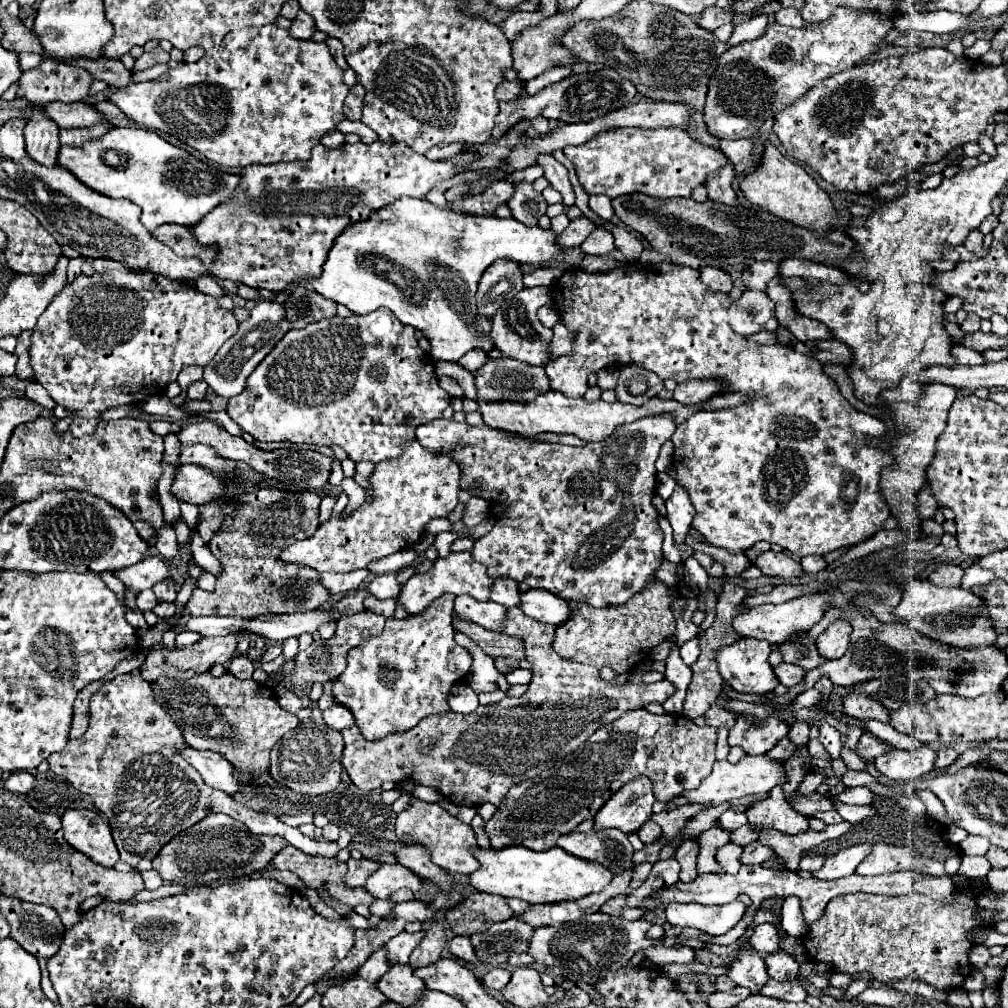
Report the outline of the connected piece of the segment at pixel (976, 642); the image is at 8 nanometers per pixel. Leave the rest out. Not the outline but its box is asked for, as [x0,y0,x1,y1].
[896,580,998,646]

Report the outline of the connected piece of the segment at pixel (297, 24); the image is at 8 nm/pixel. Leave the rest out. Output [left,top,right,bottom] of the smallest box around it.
[290,12,316,40]

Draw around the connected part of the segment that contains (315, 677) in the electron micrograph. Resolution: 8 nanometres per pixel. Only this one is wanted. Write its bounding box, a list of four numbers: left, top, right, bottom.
[292,610,386,684]

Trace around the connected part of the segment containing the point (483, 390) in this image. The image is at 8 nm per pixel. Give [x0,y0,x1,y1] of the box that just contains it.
[474,358,550,400]

